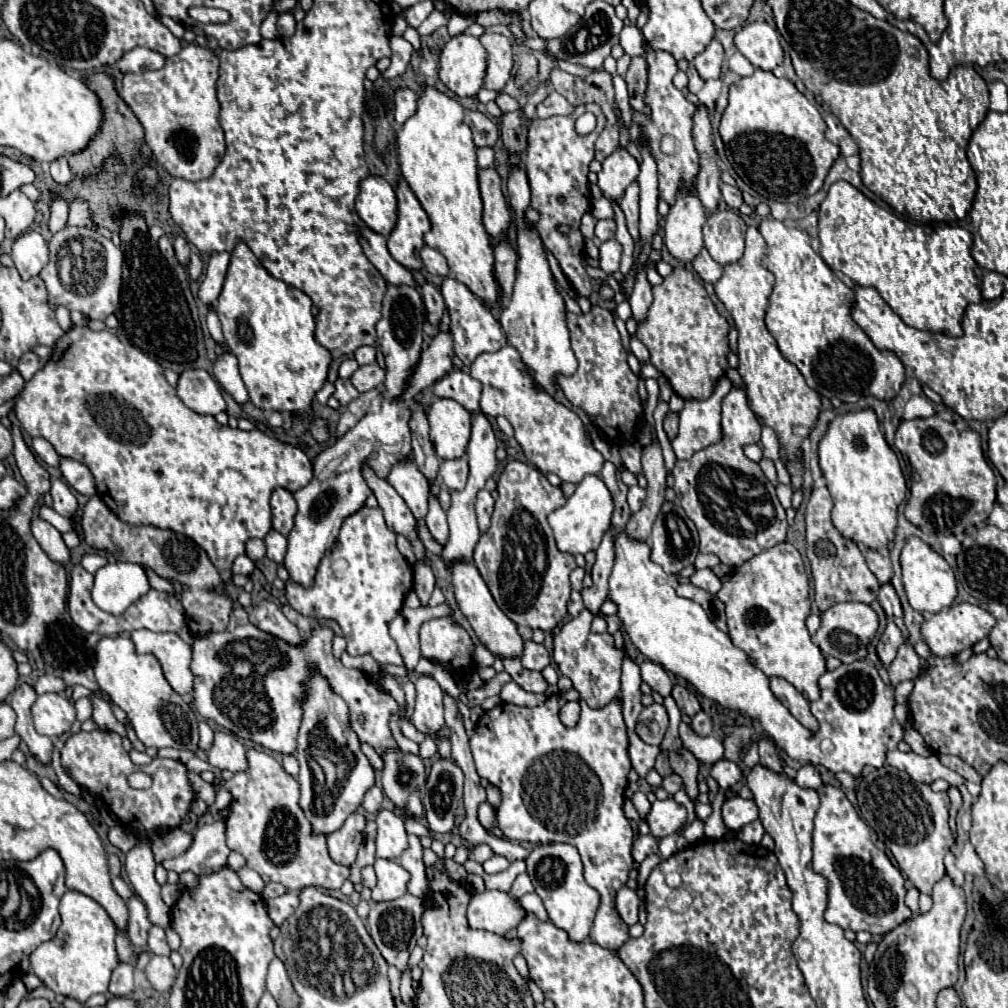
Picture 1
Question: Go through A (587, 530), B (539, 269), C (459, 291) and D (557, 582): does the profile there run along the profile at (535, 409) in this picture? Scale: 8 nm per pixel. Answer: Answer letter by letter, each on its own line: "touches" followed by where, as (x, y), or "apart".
A: touches (588, 474)
B: touches (529, 371)
C: touches (487, 352)
D: touches (536, 467)

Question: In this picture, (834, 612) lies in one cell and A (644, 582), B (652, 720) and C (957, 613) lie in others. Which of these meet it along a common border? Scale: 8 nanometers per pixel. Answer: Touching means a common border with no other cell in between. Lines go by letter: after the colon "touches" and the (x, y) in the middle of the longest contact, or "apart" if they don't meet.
A: touches (854, 661)
B: apart
C: apart

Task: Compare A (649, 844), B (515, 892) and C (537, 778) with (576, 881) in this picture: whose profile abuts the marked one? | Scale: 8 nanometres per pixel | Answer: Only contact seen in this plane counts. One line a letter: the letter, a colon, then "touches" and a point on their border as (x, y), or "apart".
A: apart
B: touches (531, 880)
C: touches (583, 877)

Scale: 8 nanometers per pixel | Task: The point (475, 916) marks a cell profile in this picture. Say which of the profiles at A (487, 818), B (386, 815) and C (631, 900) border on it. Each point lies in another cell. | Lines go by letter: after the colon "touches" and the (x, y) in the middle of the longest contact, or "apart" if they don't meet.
A: apart
B: apart
C: apart

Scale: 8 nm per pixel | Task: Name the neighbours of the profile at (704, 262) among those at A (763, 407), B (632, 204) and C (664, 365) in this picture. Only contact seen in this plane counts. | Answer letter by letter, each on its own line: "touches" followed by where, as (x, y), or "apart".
A: touches (721, 276)
B: apart
C: touches (696, 274)

